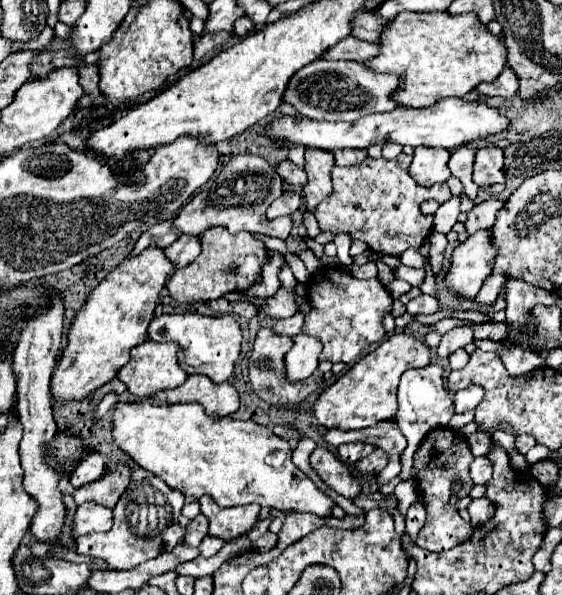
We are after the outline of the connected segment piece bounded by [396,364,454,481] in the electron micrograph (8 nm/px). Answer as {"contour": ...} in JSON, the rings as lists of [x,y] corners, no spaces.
{"contour":[[[428,364],[424,368],[406,370],[402,374],[400,386],[398,386],[398,404],[400,404],[400,410],[396,412],[396,418],[400,422],[400,428],[402,428],[408,444],[401,455],[402,470],[399,476],[402,481],[407,481],[413,470],[413,456],[420,440],[432,428],[448,426],[448,422],[454,416],[454,398],[452,398],[452,392],[444,384],[444,368],[440,364]]]}

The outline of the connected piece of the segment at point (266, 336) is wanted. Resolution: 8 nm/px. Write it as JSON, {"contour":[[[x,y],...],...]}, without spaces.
{"contour":[[[260,328],[258,336],[254,340],[254,350],[248,362],[248,376],[252,382],[252,390],[266,400],[268,404],[290,404],[290,406],[298,406],[310,392],[318,390],[322,386],[322,372],[314,372],[308,380],[292,384],[284,378],[284,356],[292,346],[292,338],[290,336],[276,336],[270,328]]]}

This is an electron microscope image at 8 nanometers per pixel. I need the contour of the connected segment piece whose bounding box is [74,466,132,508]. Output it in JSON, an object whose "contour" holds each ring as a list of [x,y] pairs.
{"contour":[[[106,466],[106,474],[98,482],[90,482],[90,486],[80,486],[74,490],[76,504],[92,500],[114,508],[118,498],[130,484],[130,474],[132,474],[130,466]]]}

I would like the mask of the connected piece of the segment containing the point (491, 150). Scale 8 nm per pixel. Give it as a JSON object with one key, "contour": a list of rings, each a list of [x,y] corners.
{"contour":[[[498,146],[480,148],[476,152],[474,162],[474,182],[478,186],[488,186],[496,182],[504,182],[504,154]]]}

